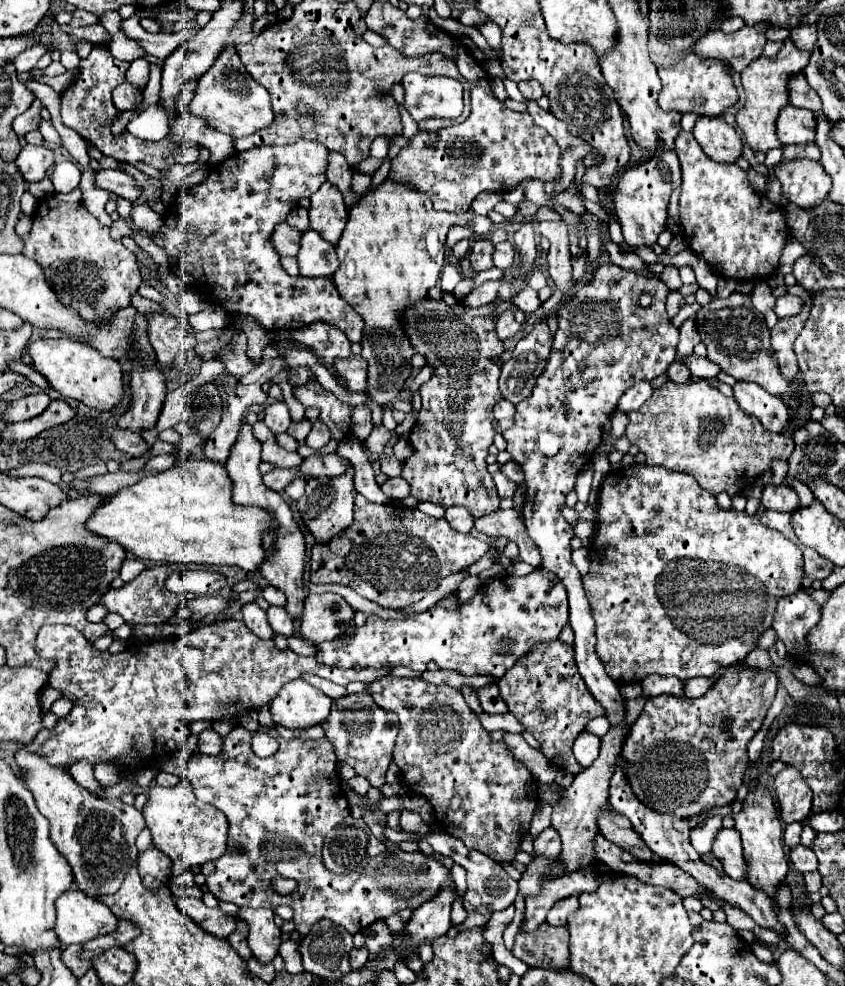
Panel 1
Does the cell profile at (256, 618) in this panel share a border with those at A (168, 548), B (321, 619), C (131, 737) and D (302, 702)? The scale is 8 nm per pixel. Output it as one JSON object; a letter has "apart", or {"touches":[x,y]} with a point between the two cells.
{"A":"apart","B":"apart","C":{"touches":[254,634]},"D":"apart"}

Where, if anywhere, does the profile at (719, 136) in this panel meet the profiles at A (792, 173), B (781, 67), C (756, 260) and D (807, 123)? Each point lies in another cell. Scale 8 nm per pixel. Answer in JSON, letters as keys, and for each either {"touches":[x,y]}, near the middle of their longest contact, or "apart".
{"A":"apart","B":{"touches":[740,134]},"C":{"touches":[705,152]},"D":"apart"}

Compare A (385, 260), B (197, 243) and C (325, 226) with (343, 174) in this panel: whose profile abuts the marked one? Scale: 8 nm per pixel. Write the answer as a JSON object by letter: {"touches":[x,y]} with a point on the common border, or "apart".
{"A":{"touches":[355,202]},"B":{"touches":[326,166]},"C":{"touches":[339,191]}}

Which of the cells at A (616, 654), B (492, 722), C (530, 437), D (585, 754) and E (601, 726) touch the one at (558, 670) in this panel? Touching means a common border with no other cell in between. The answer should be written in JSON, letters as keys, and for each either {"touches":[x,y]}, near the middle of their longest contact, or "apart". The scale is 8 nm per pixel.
{"A":"apart","B":{"touches":[517,720]},"C":{"touches":[584,681]},"D":{"touches":[574,753]},"E":{"touches":[592,719]}}

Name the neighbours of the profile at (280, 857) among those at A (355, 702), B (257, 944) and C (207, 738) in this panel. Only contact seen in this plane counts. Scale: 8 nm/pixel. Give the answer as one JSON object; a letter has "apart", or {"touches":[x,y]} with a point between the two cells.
{"A":{"touches":[333,749]},"B":{"touches":[256,908]},"C":{"touches":[212,755]}}

